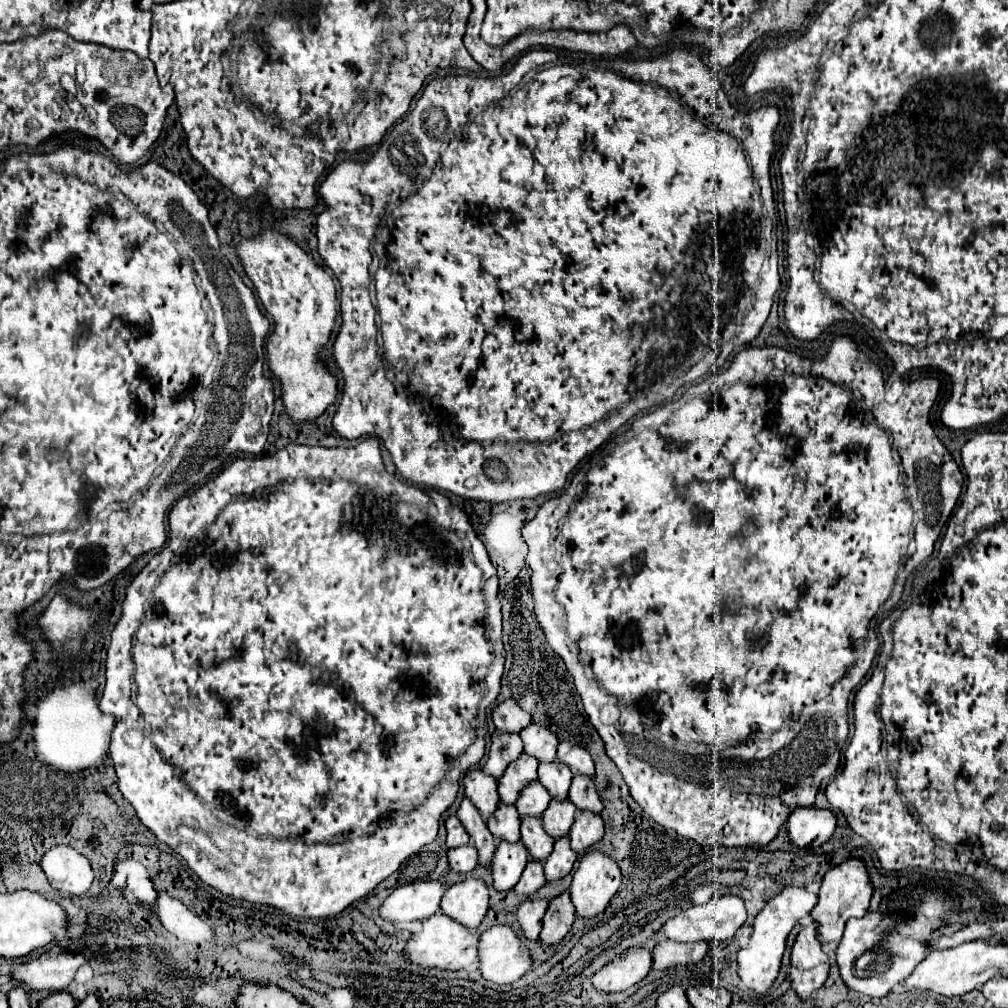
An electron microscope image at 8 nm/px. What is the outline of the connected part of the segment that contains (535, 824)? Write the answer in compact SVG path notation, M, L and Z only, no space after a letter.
M525 818L521 822L521 842L529 850L529 856L537 862L545 862L553 850L553 838L547 836L539 818Z

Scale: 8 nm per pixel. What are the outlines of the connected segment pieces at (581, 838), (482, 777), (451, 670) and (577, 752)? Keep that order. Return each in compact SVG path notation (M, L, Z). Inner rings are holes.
M579 812L575 818L575 824L569 832L571 848L579 854L595 846L603 838L603 820L597 814L591 812Z
M469 770L463 778L463 786L465 786L465 796L475 804L483 820L487 820L499 806L497 782L481 770Z
M365 438L363 442L359 442L357 446L351 446L351 448L323 448L323 446L287 446L283 450L279 450L277 454L273 456L263 456L263 458L243 458L243 460L235 460L229 468L221 470L219 476L215 476L213 480L209 480L203 488L199 488L195 494L187 494L183 496L169 512L169 528L171 528L171 534L169 534L169 540L165 544L165 548L161 550L161 554L153 556L146 567L136 575L133 584L127 588L127 596L123 600L123 612L121 612L121 618L117 620L113 632L111 632L111 644L109 644L109 650L107 650L107 660L105 660L105 688L103 688L103 698L101 698L101 712L105 714L111 714L115 718L115 728L113 728L113 734L111 734L111 758L113 758L113 764L115 764L115 772L117 772L117 778L119 778L119 790L121 794L133 804L139 820L155 834L155 838L163 844L167 844L169 848L173 848L177 854L181 854L189 868L205 882L209 884L211 888L215 888L217 892L225 894L225 896L231 896L231 898L237 898L237 900L245 900L245 902L251 902L251 904L263 904L263 906L273 906L285 914L291 914L291 916L299 916L299 918L329 918L329 916L337 916L339 912L343 912L347 906L351 906L353 902L369 896L379 882L383 882L385 878L389 878L399 866L403 860L407 860L411 854L415 854L421 846L425 844L431 844L437 836L437 828L439 828L439 820L443 816L443 812L447 808L451 808L451 804L455 802L455 796L457 796L457 790L459 790L459 778L461 778L461 768L465 768L465 772L477 764L483 754L485 754L485 735L487 734L487 711L493 706L493 702L497 700L497 696L501 689L501 678L504 672L504 664L506 651L501 640L501 606L499 606L498 600L498 586L499 579L497 576L496 568L493 568L490 558L486 551L484 544L478 538L472 525L469 524L465 512L461 512L457 506L453 506L449 502L449 498L441 496L437 490L425 490L425 488L417 488L417 486L411 486L411 484L405 484L401 480L397 480L395 476L389 478L387 470L383 464L375 466L375 460L373 458L381 458L379 456L381 450L379 450L379 442L377 438ZM425 512L431 516L431 514L441 514L441 526L437 526L429 516L425 516ZM455 532L463 532L467 536L467 540L471 542L471 552L473 554L473 560L469 558L469 552L465 550L463 542L457 538Z
M561 740L559 750L557 750L557 758L559 758L559 762L563 762L565 766L569 766L573 774L583 774L583 776L593 778L595 766L593 766L591 756L589 756L583 748L573 746L573 744Z

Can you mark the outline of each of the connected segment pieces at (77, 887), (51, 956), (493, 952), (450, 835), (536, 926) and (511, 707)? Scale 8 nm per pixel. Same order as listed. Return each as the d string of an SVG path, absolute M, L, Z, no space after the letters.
M69 846L51 848L41 860L41 868L55 890L71 896L85 894L95 878L89 860Z
M55 946L31 962L17 964L15 968L11 968L9 978L13 984L23 986L27 990L61 992L73 982L75 972L83 962L87 960L81 954L61 952Z
M493 926L479 936L479 970L493 984L511 984L531 970L531 956L509 926Z
M449 816L445 820L445 826L447 826L447 848L469 844L469 834L465 834L465 828L457 816Z
M525 900L517 910L517 922L527 940L537 940L541 932L541 920L547 910L547 900Z
M503 700L503 704L493 708L493 724L499 732L521 732L531 724L531 716L515 700Z

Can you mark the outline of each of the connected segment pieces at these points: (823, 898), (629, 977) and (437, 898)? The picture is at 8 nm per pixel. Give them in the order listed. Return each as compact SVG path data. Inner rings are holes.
M853 858L853 860L847 860L835 868L831 868L823 876L823 882L819 888L819 902L813 908L813 912L809 914L817 922L817 940L821 944L837 944L843 936L845 922L849 918L861 918L861 916L865 916L865 912L869 912L871 894L873 894L873 886L869 882L867 868L861 860Z
M645 948L631 950L623 960L607 964L593 976L593 988L605 994L621 992L641 982L651 970L651 952Z
M413 882L395 888L379 906L379 916L393 924L425 920L439 910L445 886L441 882Z

